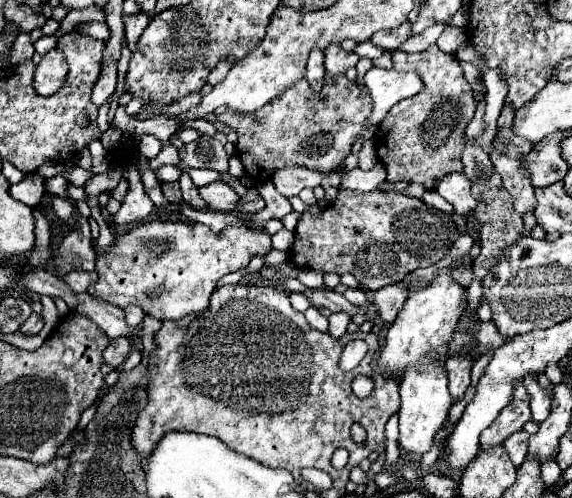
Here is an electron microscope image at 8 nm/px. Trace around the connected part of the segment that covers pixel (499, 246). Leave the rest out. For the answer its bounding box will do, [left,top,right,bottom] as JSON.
[449,77,525,357]

